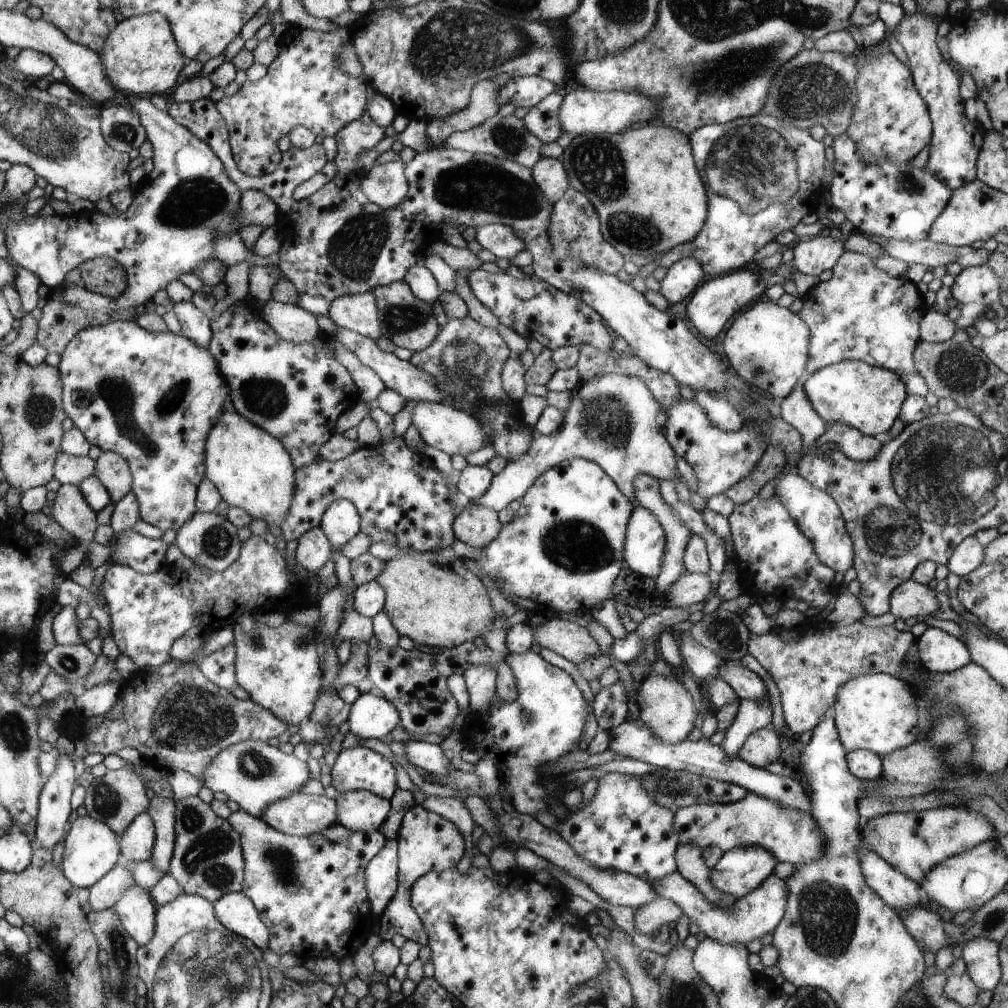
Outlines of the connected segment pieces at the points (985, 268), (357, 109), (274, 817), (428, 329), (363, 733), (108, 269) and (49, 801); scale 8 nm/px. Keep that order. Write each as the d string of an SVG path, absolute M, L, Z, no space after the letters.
M988 265L964 267L951 287L953 304L966 311L986 307L992 309L1001 320L1006 317L1007 309L1000 301L999 282Z
M290 26L278 38L280 53L268 66L268 74L257 82L247 80L234 96L224 96L216 102L216 109L224 118L230 134L229 144L240 172L252 177L275 172L282 163L278 141L297 127L308 128L316 137L325 139L336 136L348 124L360 119L360 116L366 113L368 83L365 76L350 77L333 66L340 46L348 41L350 41L349 30L343 27L332 31L321 27L304 29Z
M298 792L273 803L262 818L271 828L298 837L310 837L339 824L335 800Z
M397 281L374 288L372 294L378 302L382 335L390 339L396 347L402 347L416 353L424 351L433 344L438 335L438 322L432 312L432 304L419 300L406 281Z
M371 692L362 693L351 704L351 713L347 719L350 733L364 741L382 739L401 724L399 710L387 699L378 698Z
M104 256L74 268L65 282L66 287L83 287L96 297L117 298L127 288L127 275L119 263Z
M58 750L53 754L59 764L40 794L34 834L36 845L46 851L54 851L56 844L65 838L73 811L72 793L77 787L77 774L70 755L61 755Z

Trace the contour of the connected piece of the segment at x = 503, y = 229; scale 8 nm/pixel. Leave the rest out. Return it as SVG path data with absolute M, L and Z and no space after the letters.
M491 223L476 227L475 240L484 250L489 250L494 256L512 259L525 245L518 233L508 226Z

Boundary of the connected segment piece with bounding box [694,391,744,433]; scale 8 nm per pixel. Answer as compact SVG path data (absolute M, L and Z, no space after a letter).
M698 392L695 399L704 413L710 417L711 424L720 431L734 433L743 428L744 420L718 394Z

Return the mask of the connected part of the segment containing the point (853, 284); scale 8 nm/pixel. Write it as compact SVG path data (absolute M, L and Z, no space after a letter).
M846 251L832 268L834 275L828 282L820 282L801 299L804 307L800 317L807 322L811 330L810 360L806 367L806 376L812 376L822 368L843 361L860 361L890 370L902 378L908 395L926 397L930 390L927 382L915 368L914 351L919 344L919 324L926 312L926 304L916 288L916 284L906 278L892 278L876 266L873 257Z

